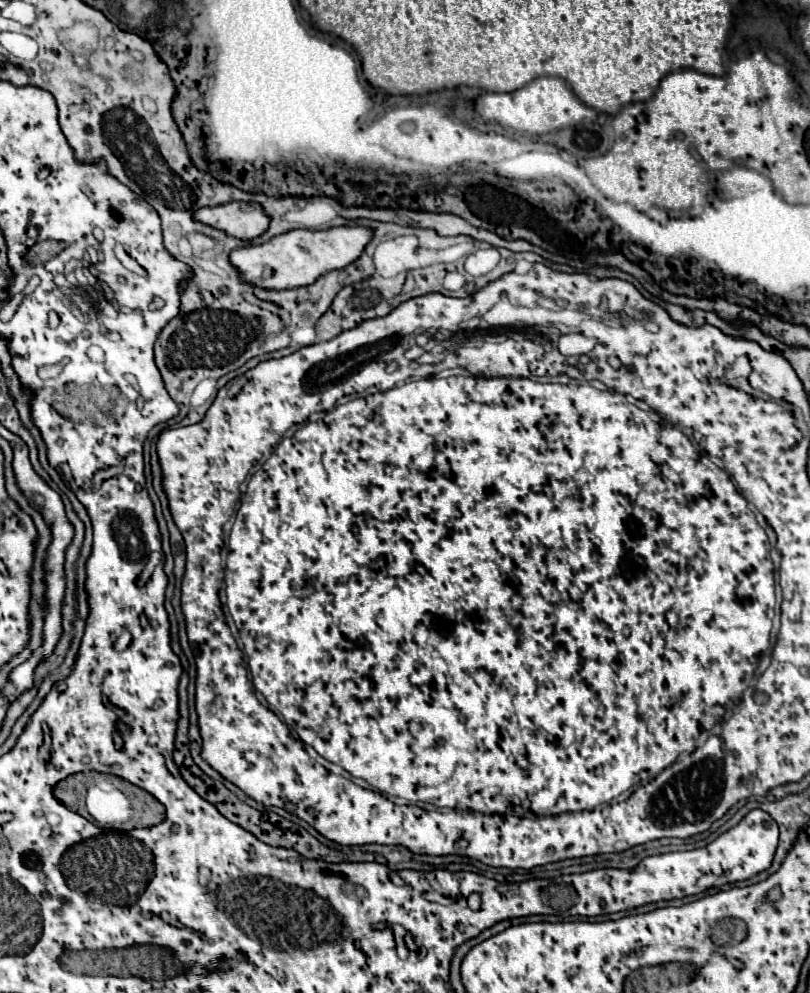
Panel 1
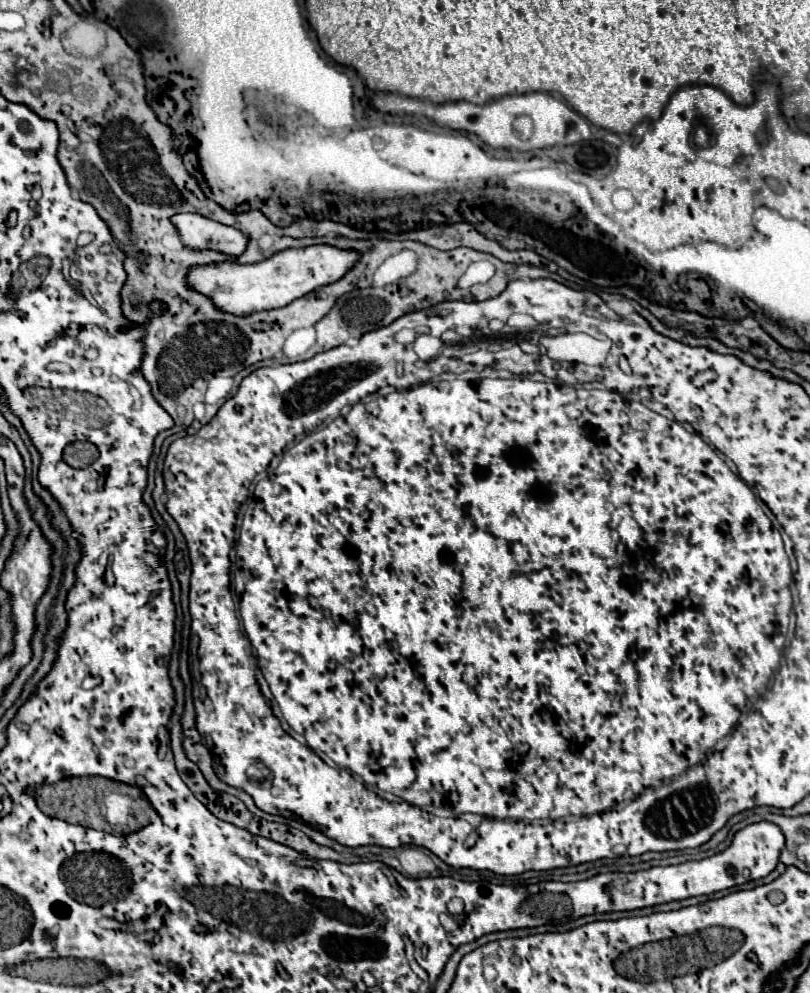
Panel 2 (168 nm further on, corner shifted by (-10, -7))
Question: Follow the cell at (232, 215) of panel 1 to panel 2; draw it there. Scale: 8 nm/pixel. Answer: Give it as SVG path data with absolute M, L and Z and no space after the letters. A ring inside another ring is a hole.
M176 214L172 222L178 228L178 236L184 246L194 250L218 250L230 256L240 256L246 252L250 238L234 226L220 224L200 214Z

